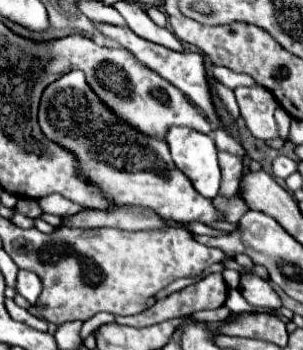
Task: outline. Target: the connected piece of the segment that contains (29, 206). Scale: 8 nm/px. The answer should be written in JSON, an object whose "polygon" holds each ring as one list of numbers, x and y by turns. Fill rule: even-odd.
{"polygon":[[23,197,18,198,16,209,20,213,28,217,32,217,32,219,40,217,40,213,42,213,42,211,40,211,39,205,36,203,35,200]]}

